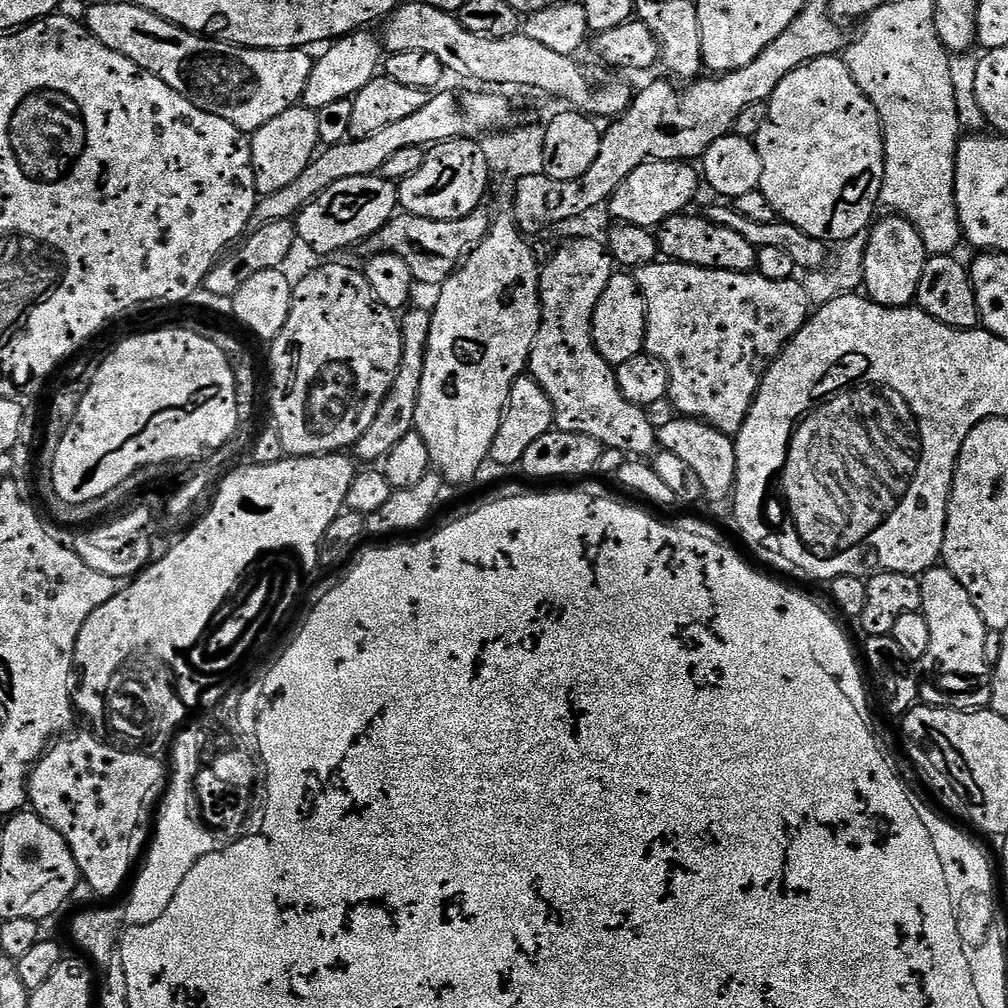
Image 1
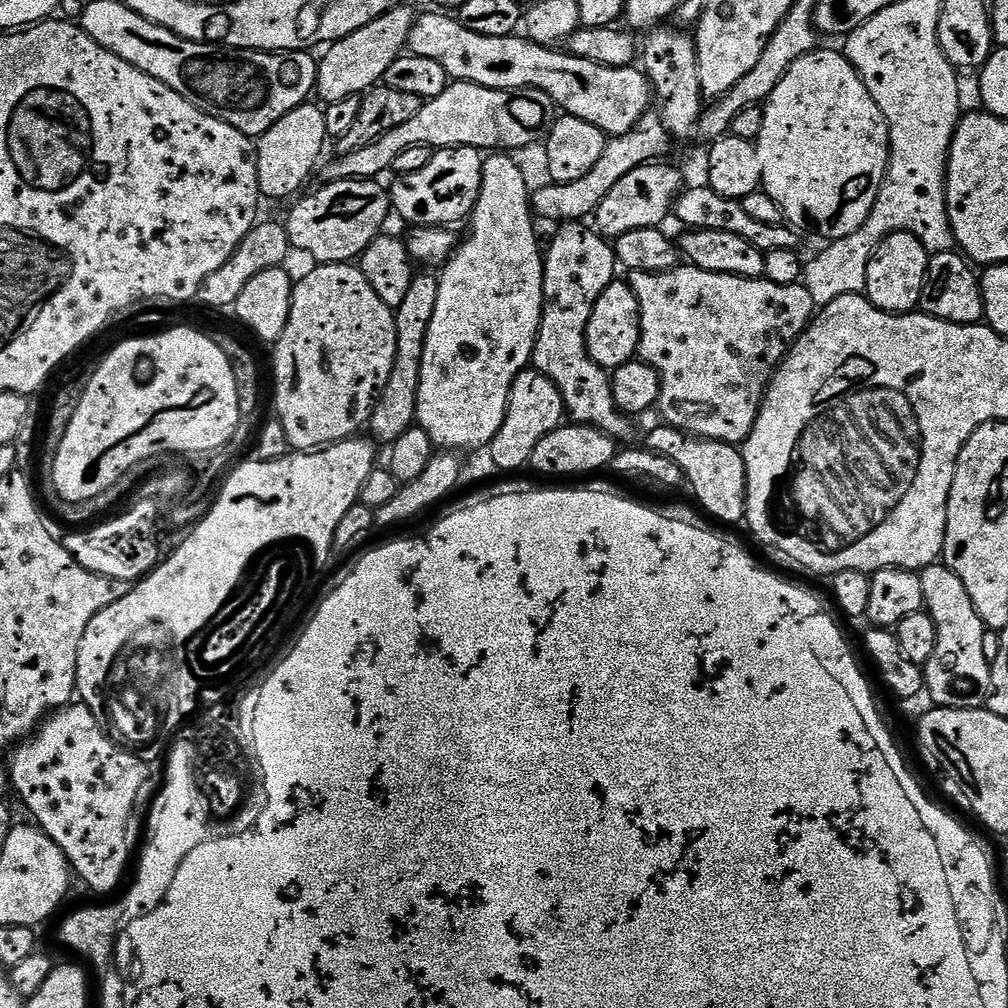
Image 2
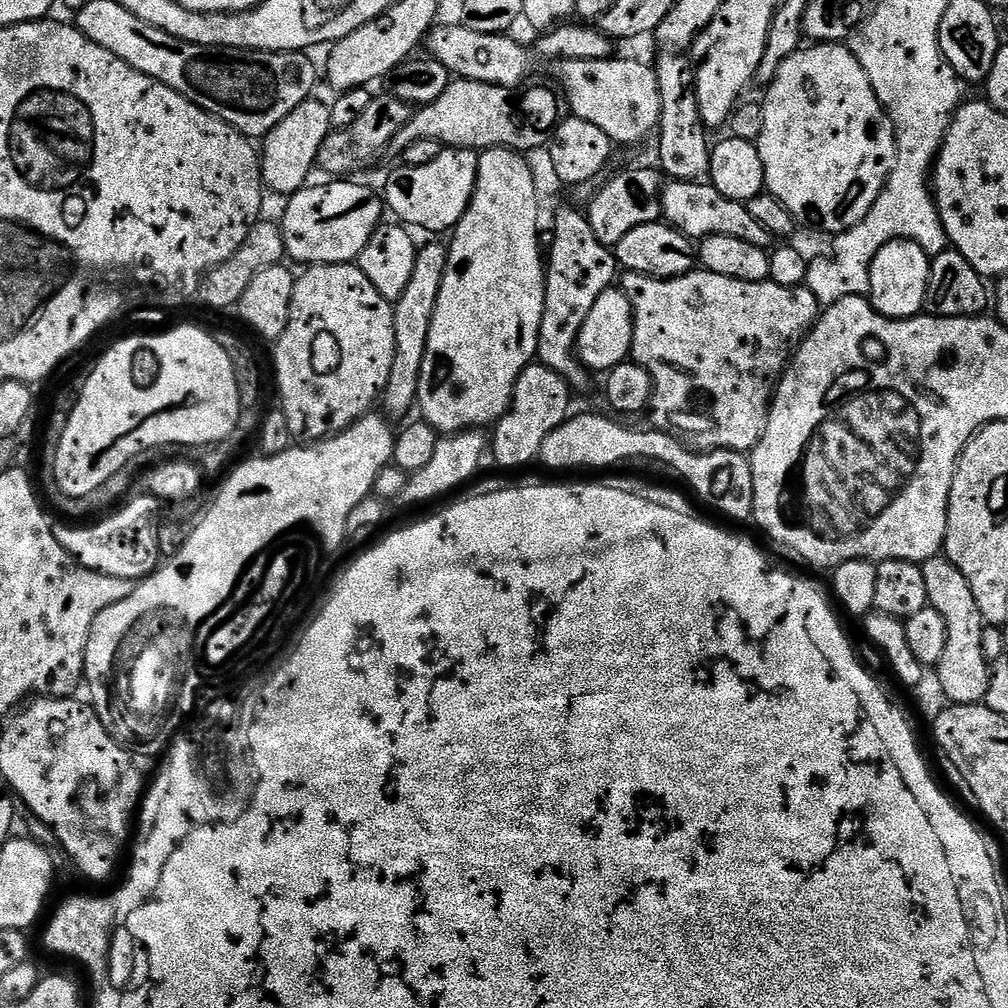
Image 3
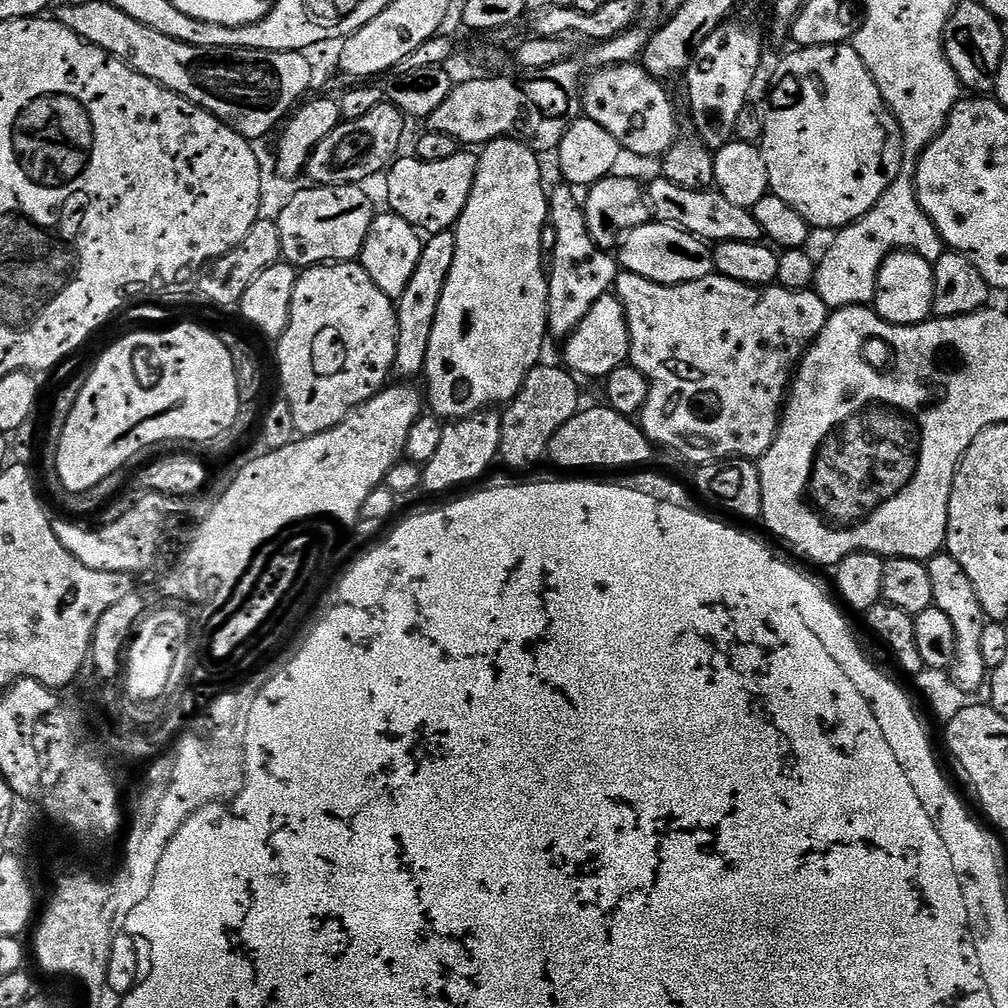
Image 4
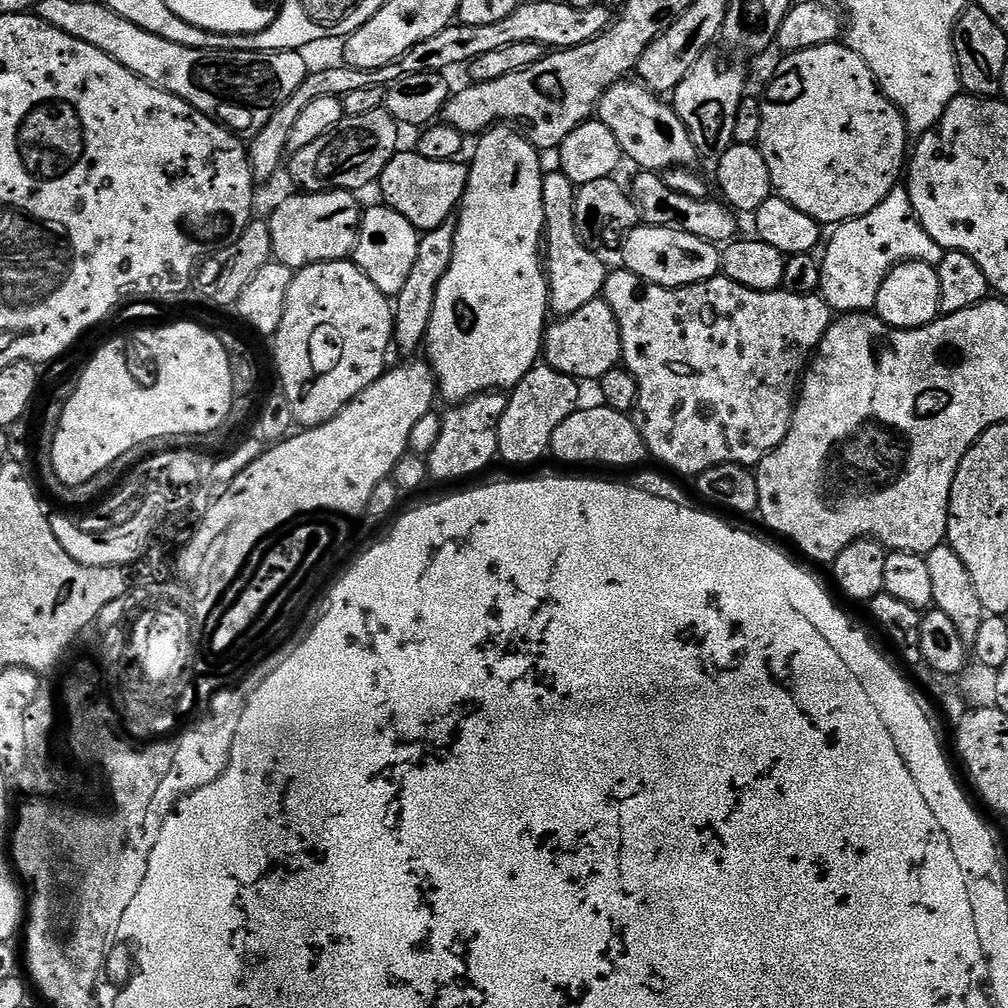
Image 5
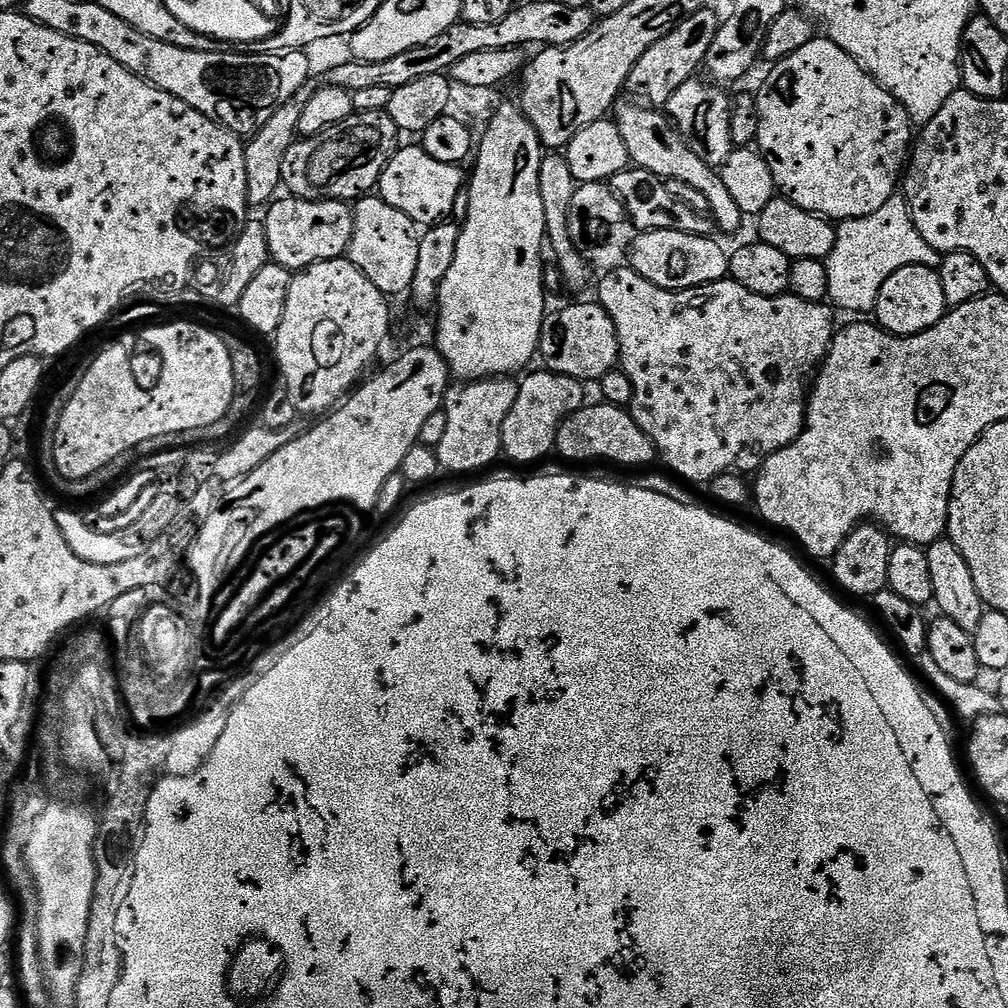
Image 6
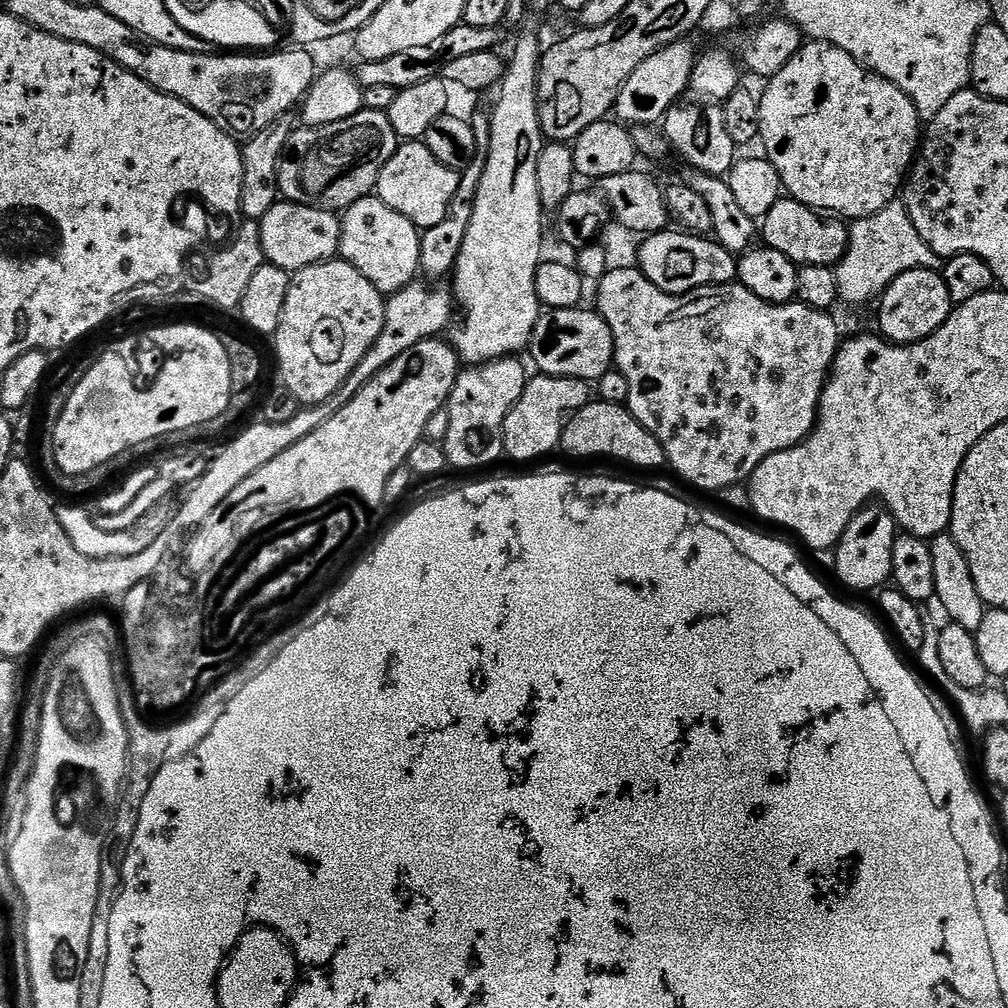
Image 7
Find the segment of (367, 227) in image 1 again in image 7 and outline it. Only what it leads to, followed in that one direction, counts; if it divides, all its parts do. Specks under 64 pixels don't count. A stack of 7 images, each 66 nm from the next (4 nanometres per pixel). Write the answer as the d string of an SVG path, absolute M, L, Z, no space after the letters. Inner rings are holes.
M277 202L260 221L265 261L295 274L311 264L333 259L340 250L340 222L341 217L337 213L328 212L325 208Z

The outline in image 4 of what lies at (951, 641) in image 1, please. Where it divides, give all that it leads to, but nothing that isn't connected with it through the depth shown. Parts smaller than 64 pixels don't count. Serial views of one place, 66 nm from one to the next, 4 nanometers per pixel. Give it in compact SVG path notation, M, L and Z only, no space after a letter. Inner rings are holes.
M937 554L926 562L930 570L930 587L934 590L932 603L946 618L950 618L954 626L956 639L956 661L952 664L950 675L956 685L966 693L975 693L975 688L985 687L986 669L982 662L982 630L986 617L978 602L978 594L974 594L974 586L970 586L970 578L966 578L966 570L958 566L953 556ZM985 675L985 676L984 676Z

